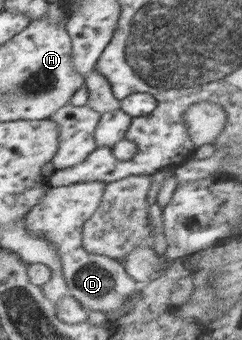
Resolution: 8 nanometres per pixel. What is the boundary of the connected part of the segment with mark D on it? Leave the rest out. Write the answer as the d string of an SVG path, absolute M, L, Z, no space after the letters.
M88 181L68 186L51 187L25 216L26 229L30 233L42 233L46 239L54 242L61 257L63 276L69 290L68 295L78 300L86 310L116 310L126 304L126 300L136 290L134 281L125 272L122 262L110 257L84 251L82 231L84 223L102 207L102 194L106 183Z

